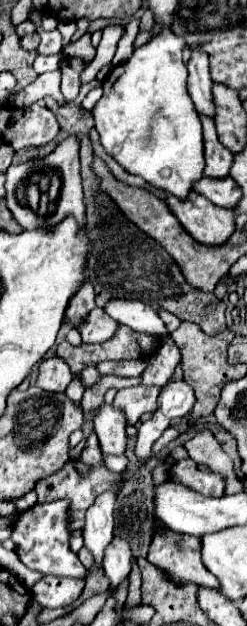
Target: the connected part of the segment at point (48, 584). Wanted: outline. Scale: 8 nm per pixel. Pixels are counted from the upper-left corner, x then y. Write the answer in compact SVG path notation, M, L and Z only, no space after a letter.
M44 576L40 582L34 584L32 596L44 608L60 608L72 604L80 596L82 588L84 588L84 580Z

